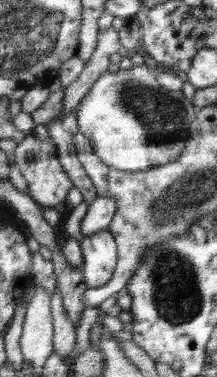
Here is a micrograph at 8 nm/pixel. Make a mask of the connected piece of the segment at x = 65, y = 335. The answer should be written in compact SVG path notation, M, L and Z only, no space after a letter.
M55 287L55 291L50 298L50 308L54 333L53 352L65 361L75 348L76 331L66 317L65 307L63 307L63 301L61 301L61 295L59 295L59 287Z

